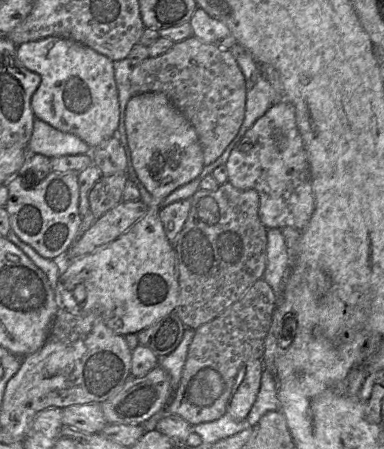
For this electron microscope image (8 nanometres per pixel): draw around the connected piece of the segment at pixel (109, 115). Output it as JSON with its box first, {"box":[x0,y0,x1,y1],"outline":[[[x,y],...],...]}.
{"box":[17,36,120,148],"outline":[[[57,36],[18,45],[17,57],[24,67],[41,76],[41,83],[31,98],[35,118],[43,120],[56,129],[78,136],[91,148],[117,135],[120,109],[111,59],[82,43]]]}

